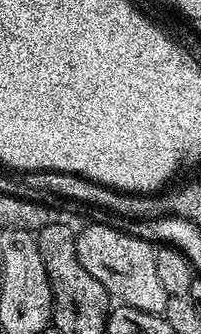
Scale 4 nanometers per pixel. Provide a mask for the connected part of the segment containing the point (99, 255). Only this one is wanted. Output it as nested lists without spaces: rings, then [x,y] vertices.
[[[89,223],[77,232],[77,252],[83,269],[107,289],[110,300],[122,307],[143,309],[143,313],[164,315],[170,296],[167,289],[163,289],[163,281],[155,270],[154,244],[135,237],[128,230]]]

